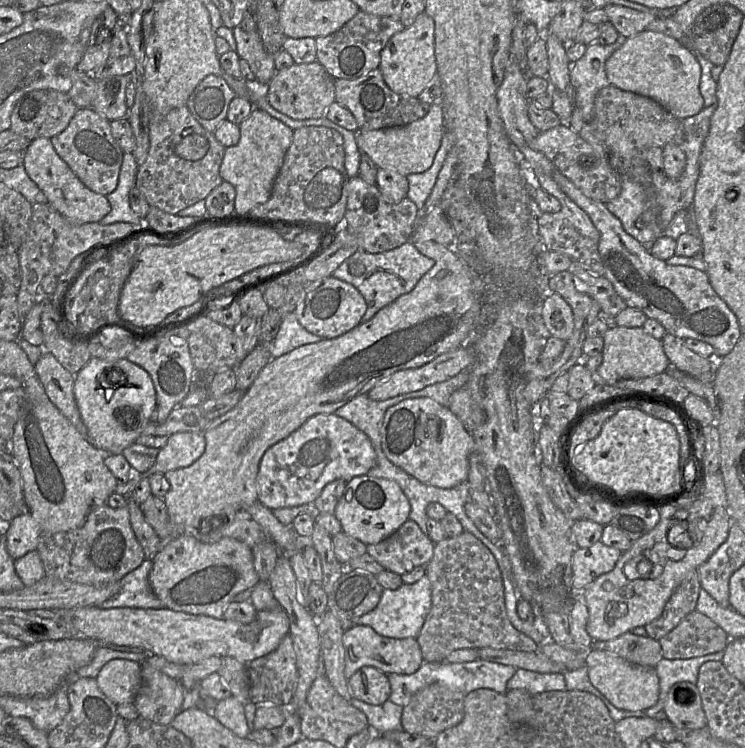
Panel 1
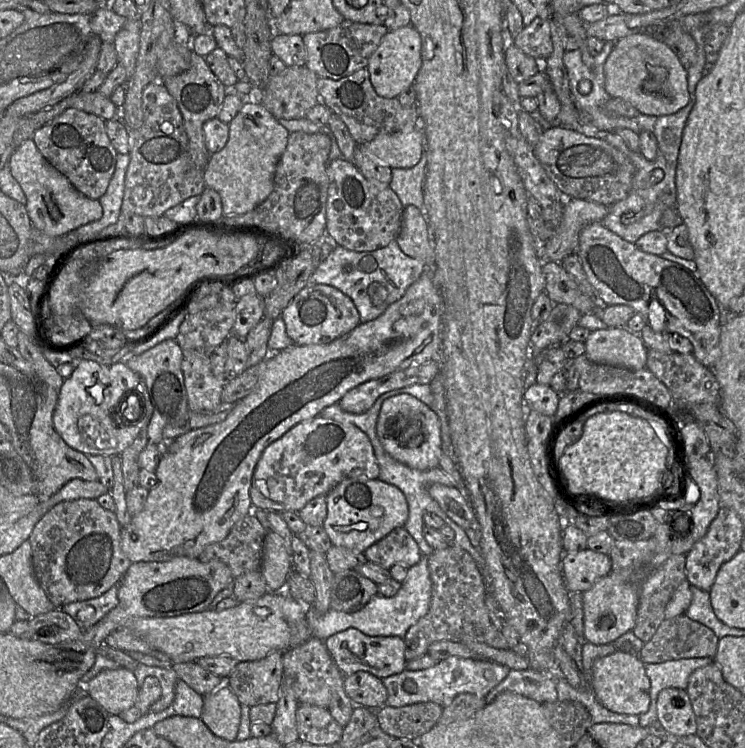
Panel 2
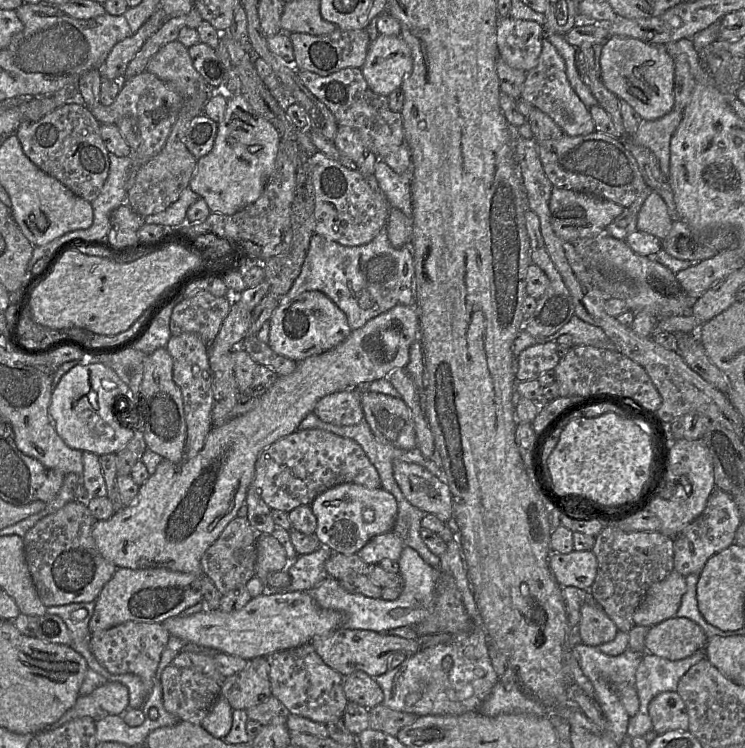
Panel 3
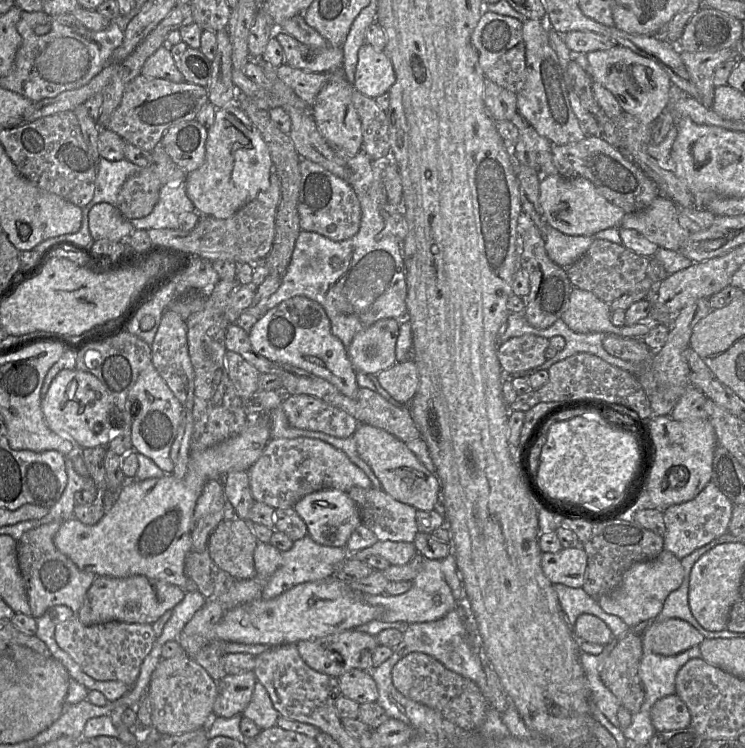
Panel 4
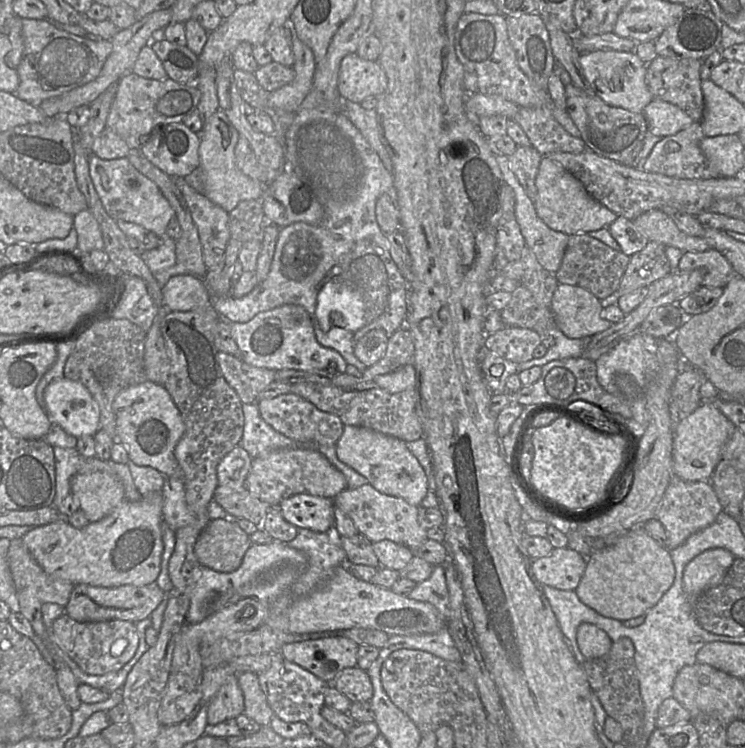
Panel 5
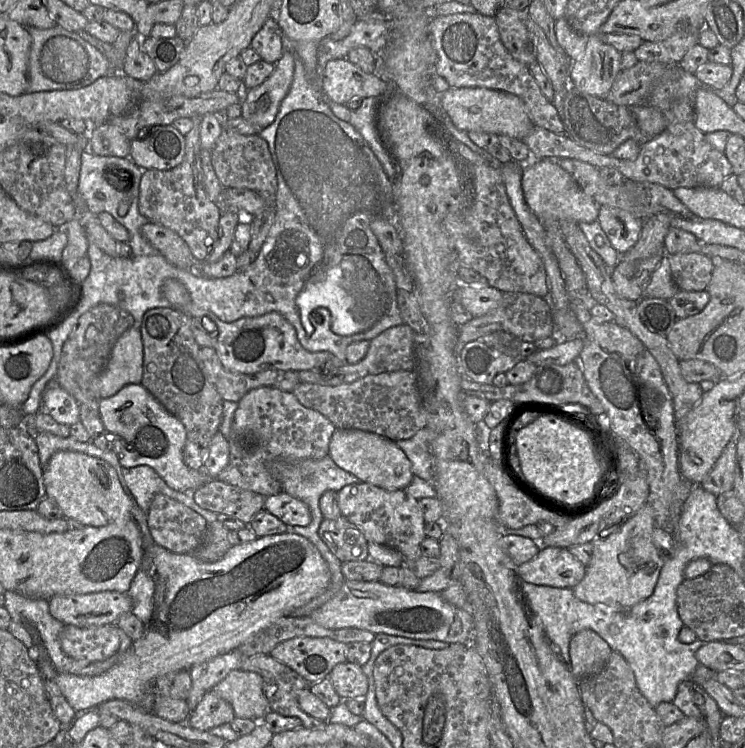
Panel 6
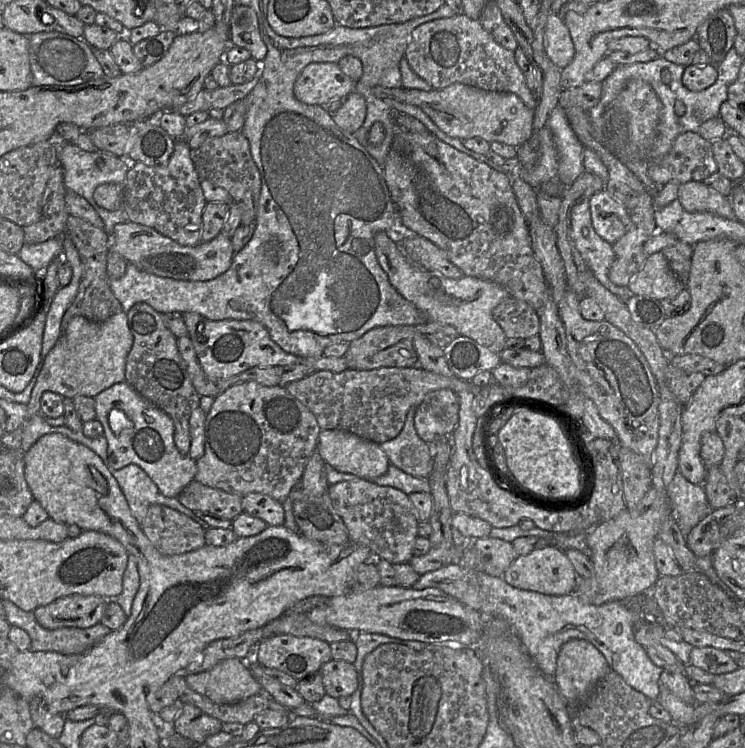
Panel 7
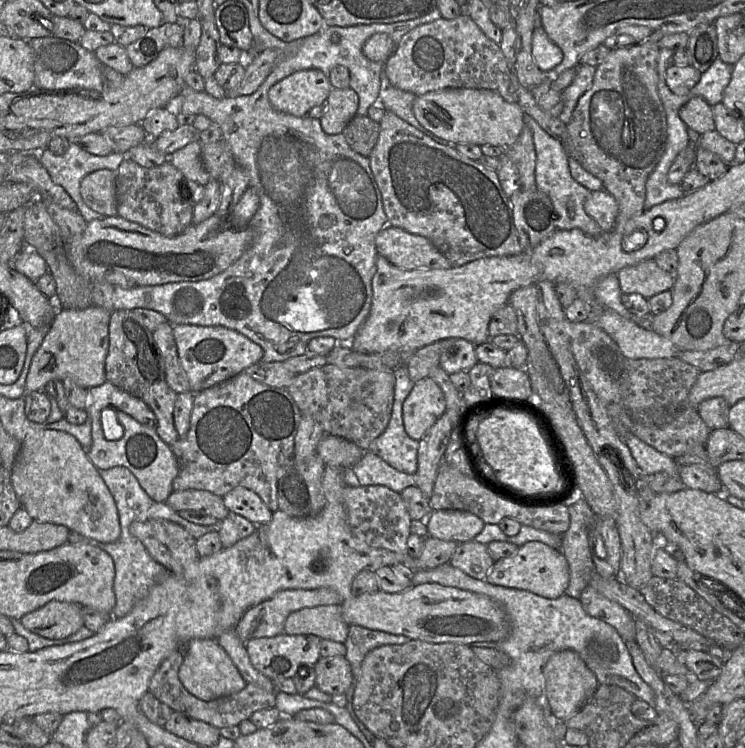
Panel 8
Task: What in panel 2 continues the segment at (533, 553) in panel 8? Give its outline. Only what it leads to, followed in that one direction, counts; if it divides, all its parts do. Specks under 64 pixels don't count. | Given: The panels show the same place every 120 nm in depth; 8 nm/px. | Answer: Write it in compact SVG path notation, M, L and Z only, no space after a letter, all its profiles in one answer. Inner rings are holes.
M588 548L579 552L566 552L561 570L569 592L585 592L599 579L611 572L609 555Z

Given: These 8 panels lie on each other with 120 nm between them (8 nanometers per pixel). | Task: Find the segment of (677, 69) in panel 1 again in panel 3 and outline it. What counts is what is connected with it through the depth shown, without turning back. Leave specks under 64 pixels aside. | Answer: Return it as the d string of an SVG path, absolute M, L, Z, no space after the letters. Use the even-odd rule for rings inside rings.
M612 36L603 44L599 64L606 89L630 105L644 121L657 120L674 108L675 63L664 45Z

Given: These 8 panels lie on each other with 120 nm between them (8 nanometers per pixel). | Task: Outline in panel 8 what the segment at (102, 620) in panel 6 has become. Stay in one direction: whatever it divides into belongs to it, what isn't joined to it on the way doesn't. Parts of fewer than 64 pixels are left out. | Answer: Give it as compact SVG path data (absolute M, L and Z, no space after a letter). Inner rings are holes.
M50 601L25 614L20 621L26 629L35 634L47 639L60 639L68 637L84 625L81 609L82 607L76 603Z

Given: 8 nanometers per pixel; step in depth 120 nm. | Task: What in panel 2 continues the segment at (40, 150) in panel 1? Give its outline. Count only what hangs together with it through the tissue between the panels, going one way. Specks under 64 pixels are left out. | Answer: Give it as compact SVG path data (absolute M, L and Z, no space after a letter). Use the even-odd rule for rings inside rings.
M32 138L24 140L12 153L8 165L26 196L26 209L33 227L49 236L64 235L103 216L99 200L79 192L69 179L42 155Z

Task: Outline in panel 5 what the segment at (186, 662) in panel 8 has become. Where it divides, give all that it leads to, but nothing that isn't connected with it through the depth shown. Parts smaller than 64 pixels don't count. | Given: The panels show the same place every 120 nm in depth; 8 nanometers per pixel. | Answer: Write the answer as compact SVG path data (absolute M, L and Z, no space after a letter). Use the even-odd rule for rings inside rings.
M252 672L237 674L238 684L244 696L243 714L261 727L269 727L275 715L261 690L258 676Z

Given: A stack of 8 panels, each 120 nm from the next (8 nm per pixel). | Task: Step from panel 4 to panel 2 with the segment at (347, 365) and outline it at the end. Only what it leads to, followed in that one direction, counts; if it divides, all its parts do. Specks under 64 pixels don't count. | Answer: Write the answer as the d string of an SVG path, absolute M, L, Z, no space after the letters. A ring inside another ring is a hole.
M326 284L306 285L283 310L280 318L285 322L286 333L295 345L330 343L346 335L361 323L359 312L353 301L337 288ZM403 393L384 400L376 423L376 433L384 450L402 464L422 471L439 468L442 454L440 420L419 399Z

